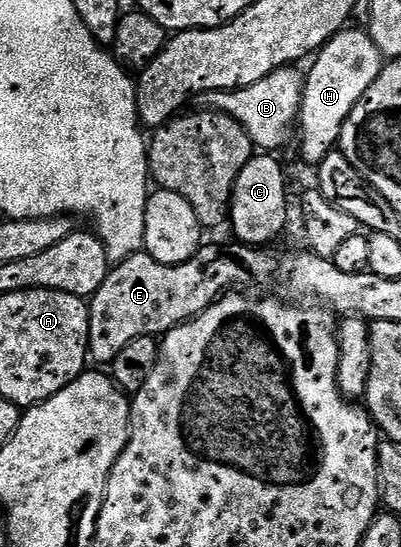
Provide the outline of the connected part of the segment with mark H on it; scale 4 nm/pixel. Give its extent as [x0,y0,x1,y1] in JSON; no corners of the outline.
[297,27,385,167]

